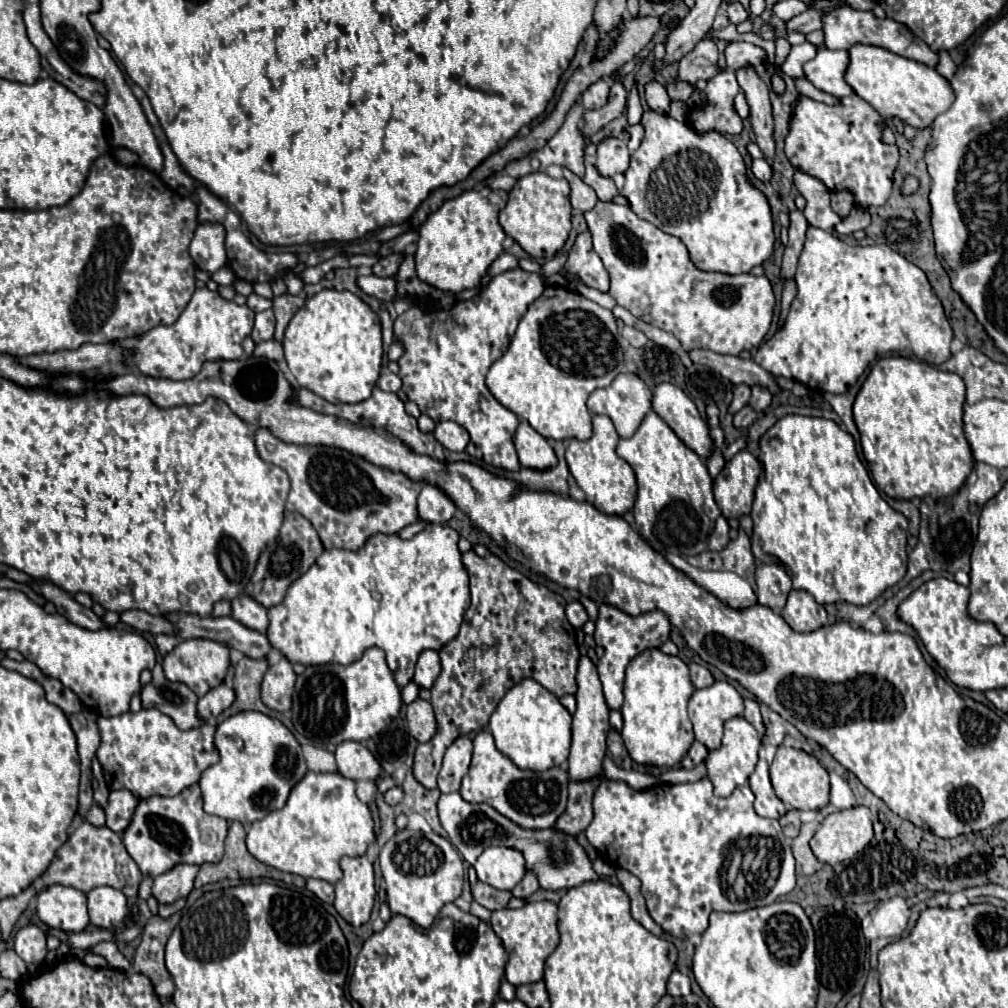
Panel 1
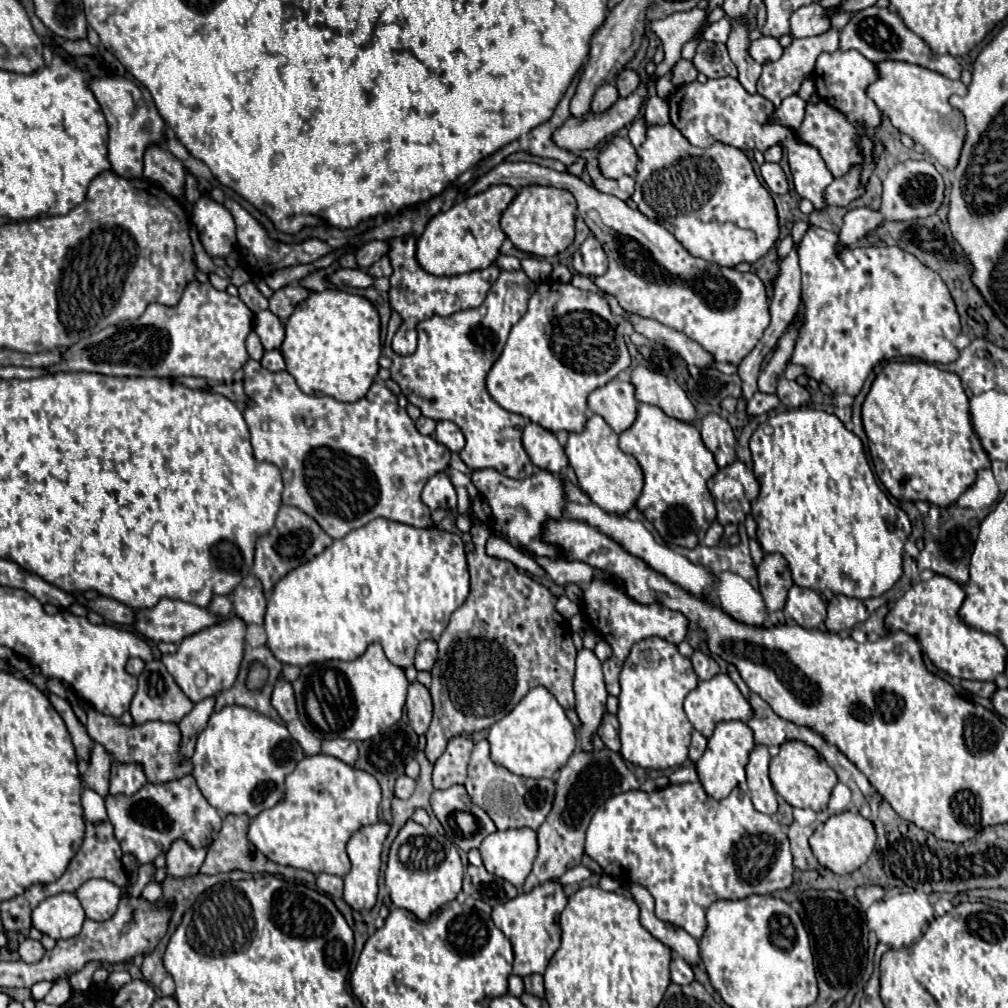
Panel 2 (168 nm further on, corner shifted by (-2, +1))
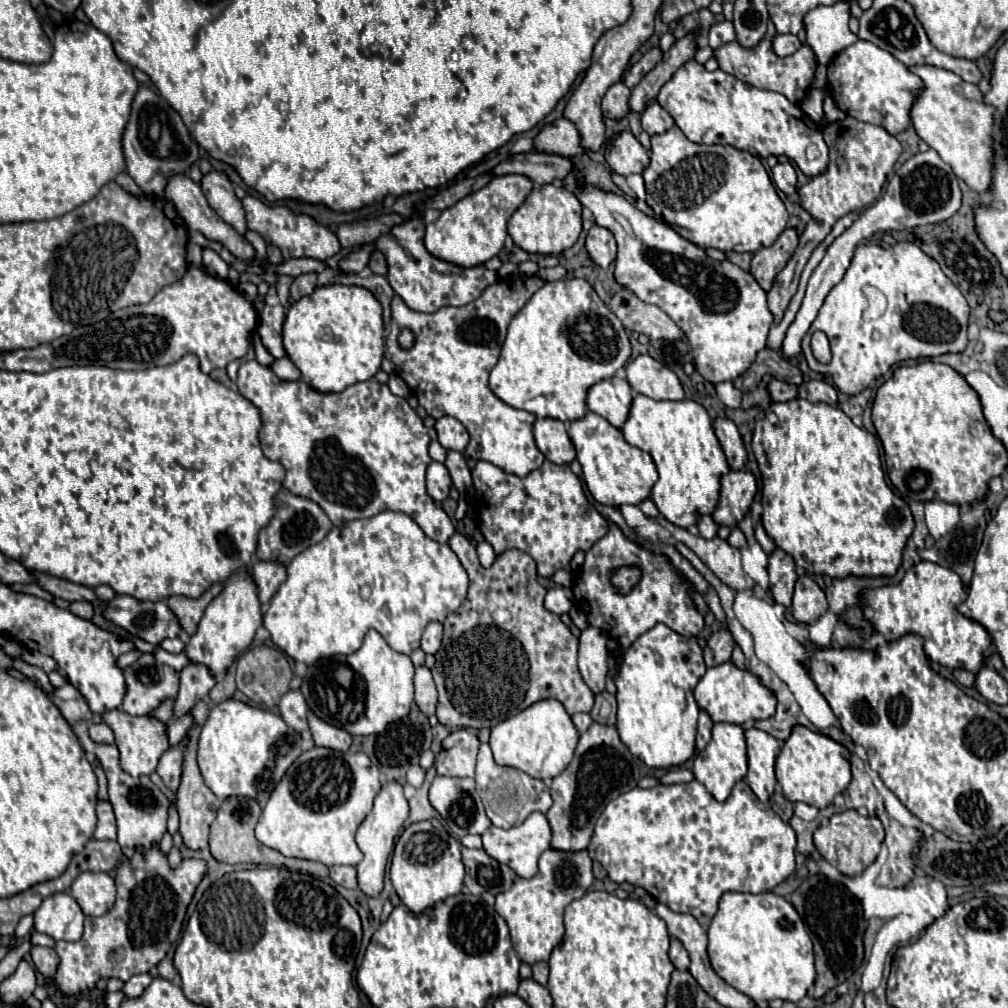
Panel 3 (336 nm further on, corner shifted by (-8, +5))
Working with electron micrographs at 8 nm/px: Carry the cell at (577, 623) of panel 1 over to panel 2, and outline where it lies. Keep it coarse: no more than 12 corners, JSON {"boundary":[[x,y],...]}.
{"boundary":[[566,595],[556,599],[556,611],[564,619],[576,615],[578,603]]}

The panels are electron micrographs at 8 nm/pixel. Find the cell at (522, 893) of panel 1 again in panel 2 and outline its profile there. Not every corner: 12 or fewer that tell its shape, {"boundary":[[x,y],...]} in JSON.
{"boundary":[[574,751],[522,891],[580,865],[596,809],[638,789],[620,753]]}

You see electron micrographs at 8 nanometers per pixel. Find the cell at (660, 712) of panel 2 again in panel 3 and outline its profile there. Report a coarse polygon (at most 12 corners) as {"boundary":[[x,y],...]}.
{"boundary":[[664,623],[624,653],[616,729],[648,767],[692,757],[706,665]]}

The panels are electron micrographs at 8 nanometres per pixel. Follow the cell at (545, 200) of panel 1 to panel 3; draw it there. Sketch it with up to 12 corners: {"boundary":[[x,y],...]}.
{"boundary":[[552,183],[534,187],[508,221],[528,253],[578,241],[582,203]]}

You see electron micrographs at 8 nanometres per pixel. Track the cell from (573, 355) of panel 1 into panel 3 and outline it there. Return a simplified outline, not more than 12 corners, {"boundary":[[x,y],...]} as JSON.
{"boundary":[[588,281],[540,287],[512,319],[490,389],[576,421],[628,363]]}

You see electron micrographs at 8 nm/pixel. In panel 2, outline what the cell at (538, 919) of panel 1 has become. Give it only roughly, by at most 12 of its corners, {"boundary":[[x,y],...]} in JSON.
{"boundary":[[556,879],[492,909],[514,975],[544,973],[568,897]]}

